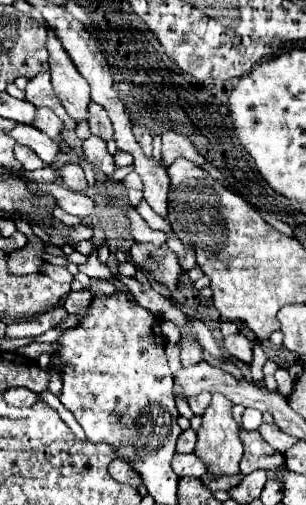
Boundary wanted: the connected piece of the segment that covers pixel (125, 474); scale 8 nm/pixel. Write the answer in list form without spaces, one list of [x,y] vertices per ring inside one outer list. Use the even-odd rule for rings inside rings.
[[[115,458],[109,466],[109,474],[117,482],[123,482],[123,484],[129,484],[129,486],[139,486],[141,484],[141,476],[137,472],[133,472],[133,466],[127,460]]]

